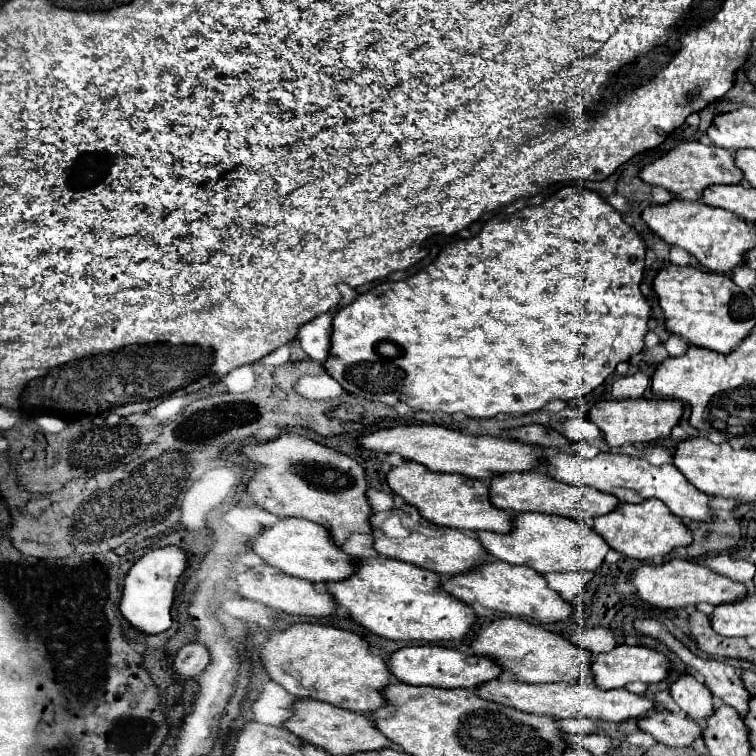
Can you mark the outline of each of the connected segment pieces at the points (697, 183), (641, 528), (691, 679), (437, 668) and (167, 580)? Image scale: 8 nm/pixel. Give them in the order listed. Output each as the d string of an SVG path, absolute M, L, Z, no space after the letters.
M684 141L678 147L674 147L670 153L666 153L660 159L642 167L640 179L650 183L650 185L664 187L674 195L680 195L686 189L694 189L694 191L700 193L702 189L706 189L710 185L716 185L716 183L728 183L728 185L730 183L740 183L742 173L734 165L732 151L720 149L720 147L714 147L714 145L704 145L700 141Z
M646 499L642 503L620 503L608 515L596 517L592 527L604 541L620 551L626 557L634 559L652 559L656 555L668 555L674 547L686 547L692 543L692 533L686 529L680 517L674 517L672 511L656 499Z
M682 673L676 681L672 681L670 695L674 697L676 705L684 713L688 713L694 721L698 721L700 725L708 717L708 713L712 713L712 709L714 709L712 693L692 673Z
M414 645L414 647L404 647L394 651L388 657L388 669L390 673L400 679L402 683L408 685L430 685L430 687L446 687L446 689L454 689L454 687L464 687L464 689L472 689L476 685L482 685L486 681L496 679L502 669L488 661L486 657L476 657L472 655L466 657L460 651L454 649L446 649L446 647L438 647L438 645Z
M162 547L146 553L142 559L138 559L130 571L124 577L122 583L122 597L118 603L120 615L140 633L146 635L158 635L172 625L170 607L174 599L174 589L178 583L178 577L186 569L186 553L180 547Z

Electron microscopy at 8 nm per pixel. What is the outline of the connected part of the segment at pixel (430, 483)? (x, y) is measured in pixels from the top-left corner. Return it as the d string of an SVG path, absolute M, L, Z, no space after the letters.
M406 461L388 471L386 483L408 505L414 505L428 523L452 527L452 529L472 529L472 531L484 529L494 533L508 533L512 527L510 515L502 509L492 507L488 499L488 487L484 485L484 481L468 479L464 475L452 475L452 473L444 473L444 475L434 473L420 463Z

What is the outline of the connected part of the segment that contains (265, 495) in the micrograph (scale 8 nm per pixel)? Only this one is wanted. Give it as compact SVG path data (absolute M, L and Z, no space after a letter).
M296 433L246 445L240 455L248 457L254 465L248 495L264 511L278 517L302 517L320 523L332 535L334 545L342 545L352 533L370 533L368 517L372 511L366 499L364 469L354 459Z

